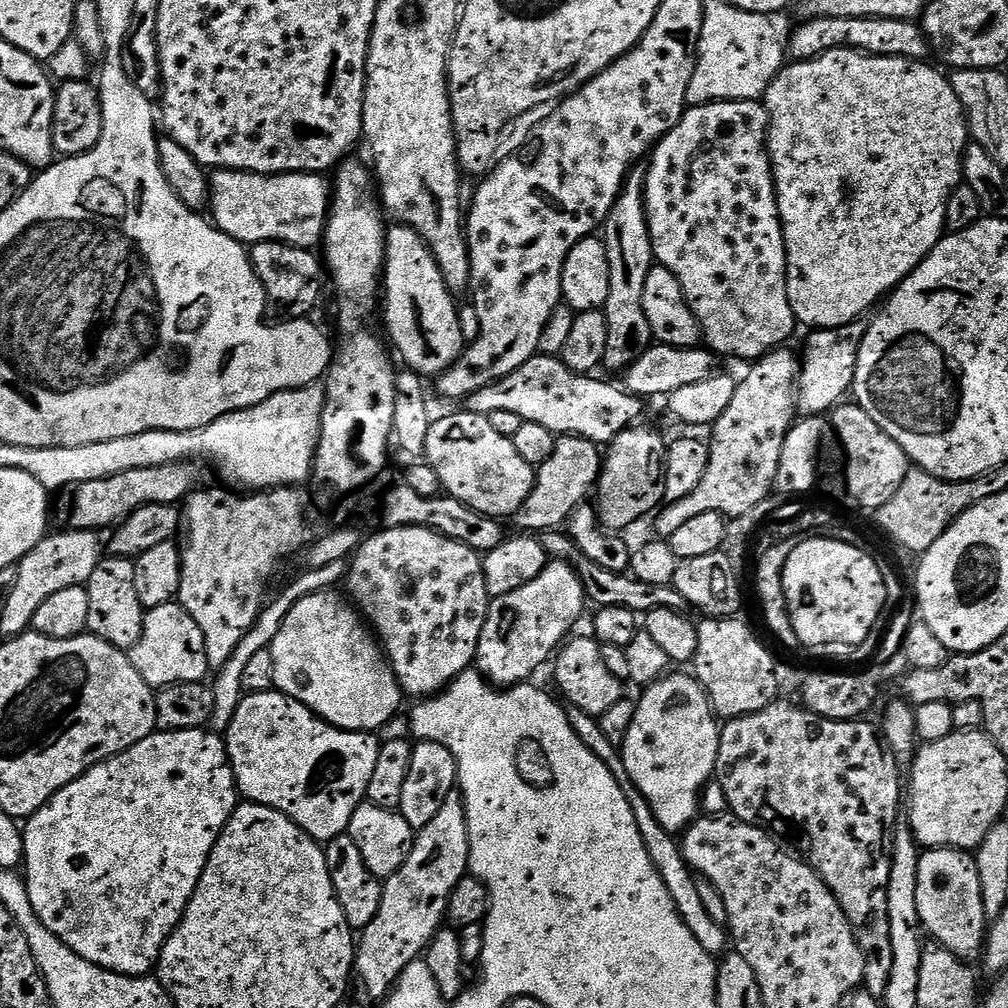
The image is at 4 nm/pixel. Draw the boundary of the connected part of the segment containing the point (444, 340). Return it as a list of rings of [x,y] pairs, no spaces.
[[[397,223],[387,229],[384,238],[382,273],[382,312],[388,323],[387,339],[400,351],[411,371],[421,378],[439,377],[448,371],[466,347],[459,326],[458,304],[442,278],[442,270],[426,242],[407,224]]]

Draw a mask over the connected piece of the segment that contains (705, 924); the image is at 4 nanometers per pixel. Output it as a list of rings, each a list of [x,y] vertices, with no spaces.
[[[573,709],[568,715],[568,721],[571,724],[571,728],[579,734],[579,740],[599,758],[606,768],[610,770],[610,774],[614,775],[614,780],[618,782],[622,794],[625,795],[631,810],[634,811],[635,821],[638,822],[638,830],[642,834],[643,842],[646,844],[647,853],[650,854],[655,868],[662,874],[663,881],[666,882],[667,889],[670,890],[671,897],[674,898],[675,908],[678,910],[679,916],[686,922],[686,926],[690,927],[690,932],[694,934],[694,938],[698,939],[698,942],[707,953],[713,956],[723,955],[728,948],[727,931],[723,925],[714,922],[710,914],[707,913],[706,906],[703,905],[702,898],[698,895],[695,875],[685,862],[684,853],[681,851],[677,839],[673,836],[673,833],[668,832],[661,826],[652,812],[651,804],[634,786],[634,782],[629,776],[629,771],[626,770],[619,747],[607,741],[606,734],[602,732],[599,721],[595,717],[586,714],[585,711]]]

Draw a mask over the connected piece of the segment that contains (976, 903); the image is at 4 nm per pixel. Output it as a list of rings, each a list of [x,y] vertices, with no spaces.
[[[929,848],[921,855],[918,862],[918,918],[923,931],[959,960],[981,959],[990,917],[982,906],[982,882],[978,882],[976,857],[971,851]]]

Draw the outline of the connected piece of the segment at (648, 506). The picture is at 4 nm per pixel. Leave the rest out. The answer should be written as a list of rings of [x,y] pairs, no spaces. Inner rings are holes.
[[[640,427],[627,428],[606,448],[606,459],[594,489],[594,507],[597,521],[608,530],[628,528],[647,512],[655,513],[661,503],[660,495],[666,492],[662,483],[666,476],[666,440],[664,444],[654,429]]]

